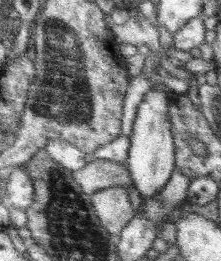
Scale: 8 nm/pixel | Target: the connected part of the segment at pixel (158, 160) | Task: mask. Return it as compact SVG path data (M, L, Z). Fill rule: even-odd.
M151 88L140 102L137 115L133 122L133 129L129 136L130 148L126 160L126 168L130 171L133 184L141 192L142 198L153 199L160 195L162 188L168 184L174 170L174 151L176 145L172 142L170 132L170 118L168 118L168 98L163 90Z

